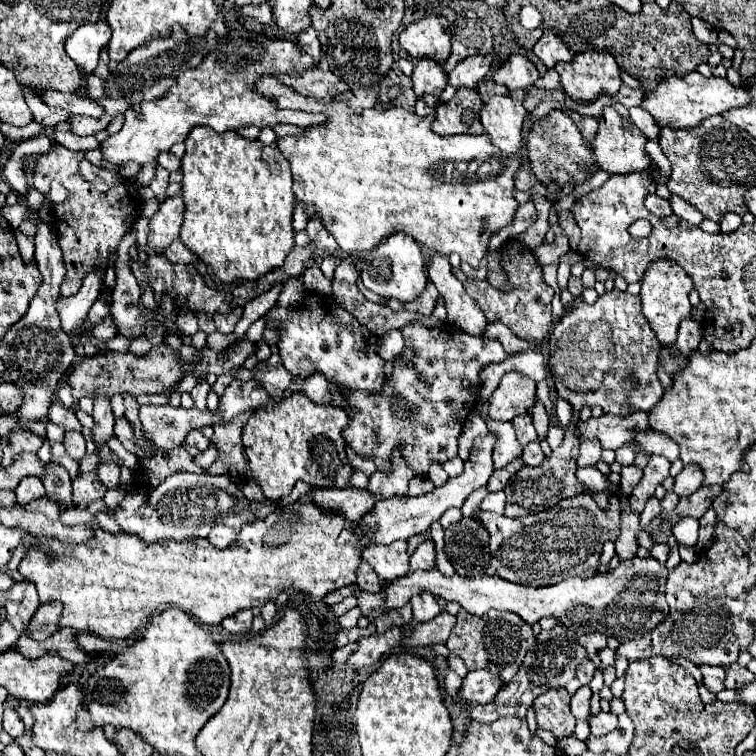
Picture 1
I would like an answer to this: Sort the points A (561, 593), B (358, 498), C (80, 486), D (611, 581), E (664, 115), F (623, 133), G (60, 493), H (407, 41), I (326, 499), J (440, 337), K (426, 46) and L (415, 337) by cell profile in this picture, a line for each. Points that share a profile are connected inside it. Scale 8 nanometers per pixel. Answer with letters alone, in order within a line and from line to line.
A D
B I
C
E
F
G
H K
J L

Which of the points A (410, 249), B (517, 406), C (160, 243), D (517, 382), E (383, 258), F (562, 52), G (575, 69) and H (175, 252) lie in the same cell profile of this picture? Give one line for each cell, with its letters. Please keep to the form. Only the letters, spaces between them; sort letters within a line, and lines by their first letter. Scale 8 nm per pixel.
A E
B D
C
F
G
H

